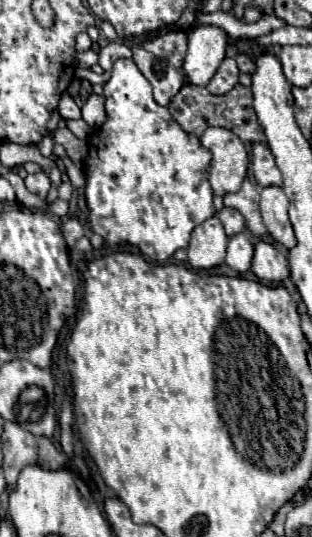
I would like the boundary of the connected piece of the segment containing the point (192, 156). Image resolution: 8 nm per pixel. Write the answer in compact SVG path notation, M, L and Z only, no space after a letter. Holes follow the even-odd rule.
M117 60L113 64L113 72L111 72L111 78L103 84L103 94L105 94L105 110L107 110L107 122L91 134L89 138L89 154L87 154L87 160L85 160L85 176L87 176L87 184L85 184L85 200L87 200L87 208L89 208L89 224L91 224L91 230L95 234L99 234L101 238L105 238L109 244L121 244L121 242L127 242L135 248L141 250L141 254L145 258L149 258L151 262L157 262L157 264L163 264L167 262L179 248L187 248L189 244L189 236L193 232L195 226L199 226L201 222L205 222L207 218L211 218L213 214L217 214L213 210L213 192L211 192L211 186L207 182L207 168L209 168L209 162L211 162L211 154L201 146L199 138L187 134L169 114L167 108L159 106L155 100L153 100L153 94L151 94L151 84L147 82L147 78L139 72L139 68L135 66L133 60ZM157 194L159 200L155 202L151 196Z

